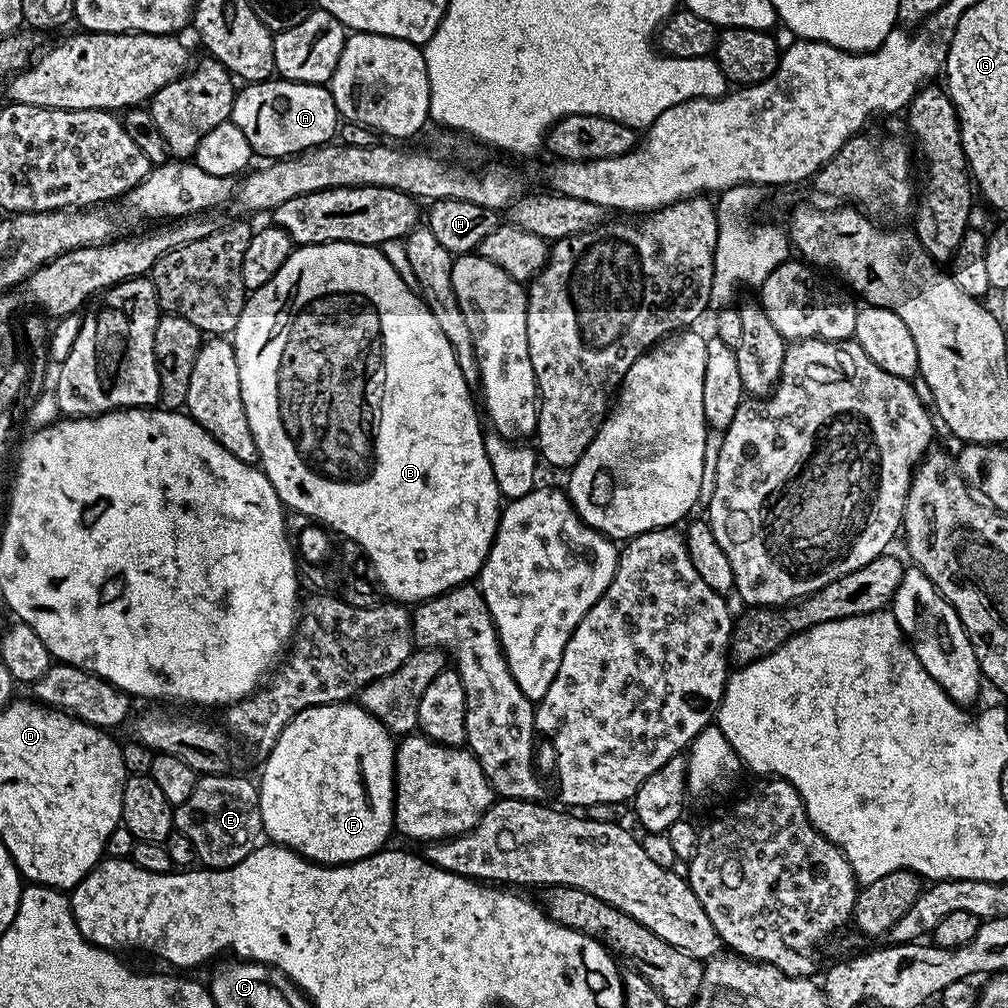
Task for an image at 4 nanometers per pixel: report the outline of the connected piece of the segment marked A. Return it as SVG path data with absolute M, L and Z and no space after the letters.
M273 78L248 82L243 87L234 98L230 122L246 134L246 142L257 157L287 158L321 147L337 135L342 117L325 85Z

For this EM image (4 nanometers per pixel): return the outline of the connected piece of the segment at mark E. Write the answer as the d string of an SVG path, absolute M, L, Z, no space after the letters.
M201 775L194 786L194 794L174 808L175 831L186 834L186 838L194 842L197 861L205 868L229 868L242 862L262 836L260 789L246 777L232 775Z

